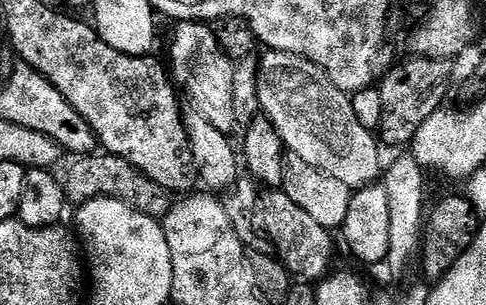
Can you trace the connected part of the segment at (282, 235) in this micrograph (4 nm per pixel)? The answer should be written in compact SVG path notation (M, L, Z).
M272 188L263 195L262 213L268 229L268 238L289 274L300 280L320 280L329 273L333 235L322 224L318 224L318 220L314 220L310 212L298 208L298 204L294 204L294 200L290 200L290 196L284 193L283 189Z

